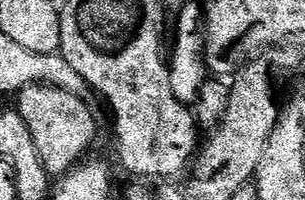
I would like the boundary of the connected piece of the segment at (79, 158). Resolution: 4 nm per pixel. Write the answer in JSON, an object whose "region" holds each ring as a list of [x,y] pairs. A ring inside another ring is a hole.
{"region":[[[36,85],[19,90],[16,101],[18,115],[28,124],[36,152],[51,176],[69,174],[87,157],[86,149],[93,144],[98,126],[94,123],[93,112],[82,103],[79,95],[55,86]]]}

